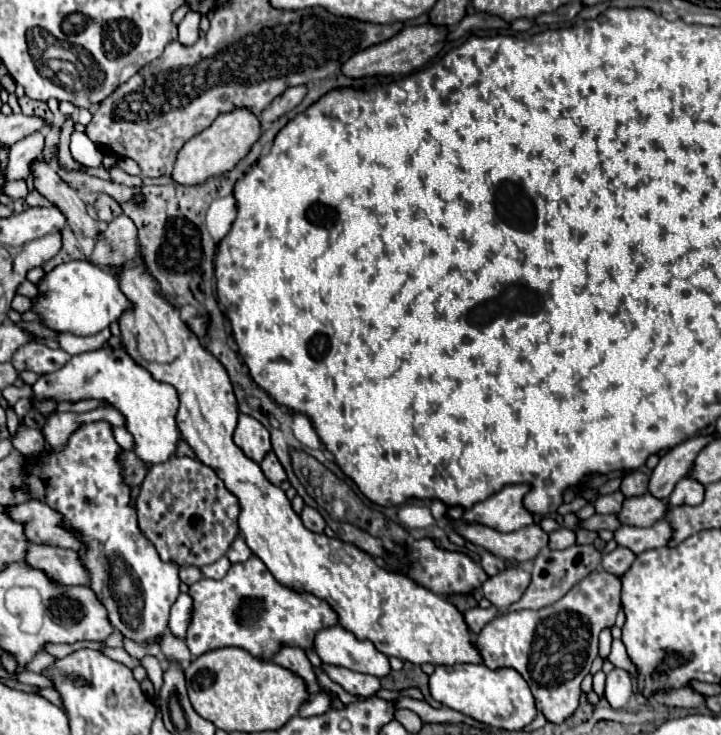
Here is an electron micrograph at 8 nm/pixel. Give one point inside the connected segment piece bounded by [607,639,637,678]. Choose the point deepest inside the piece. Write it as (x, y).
(618, 656)

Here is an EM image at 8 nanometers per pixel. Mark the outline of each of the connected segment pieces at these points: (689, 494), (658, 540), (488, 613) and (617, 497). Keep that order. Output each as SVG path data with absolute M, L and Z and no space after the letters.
M687 476L677 482L673 494L667 498L667 504L669 506L681 506L681 504L697 506L703 502L703 496L705 496L705 486L701 482L697 482L695 478Z
M661 520L649 528L621 526L621 530L615 532L617 544L631 548L635 554L641 554L651 548L663 548L671 542L671 538L673 538L673 528L669 520Z
M495 606L483 610L483 608L473 608L465 612L465 622L469 622L469 630L473 630L473 634L479 634L487 622L491 622L495 616L499 614L499 610Z
M621 492L601 496L595 502L595 510L597 510L597 514L619 514L623 508L623 500L625 500L625 496Z

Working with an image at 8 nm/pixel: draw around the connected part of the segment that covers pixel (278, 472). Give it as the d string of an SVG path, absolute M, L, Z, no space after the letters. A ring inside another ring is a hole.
M269 452L269 454L263 458L263 462L261 462L259 466L261 466L265 478L267 478L271 484L279 486L283 480L287 480L287 474L285 474L283 466L279 464L279 460L277 460L277 456L275 456L273 452Z

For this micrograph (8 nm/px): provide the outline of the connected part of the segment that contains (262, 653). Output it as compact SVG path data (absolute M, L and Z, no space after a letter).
M257 556L233 564L221 580L201 578L189 586L189 596L193 600L193 614L185 640L193 656L223 646L239 646L249 650L257 660L271 662L271 658L285 646L315 650L315 636L323 628L339 624L337 612L325 600L311 592L283 586Z

